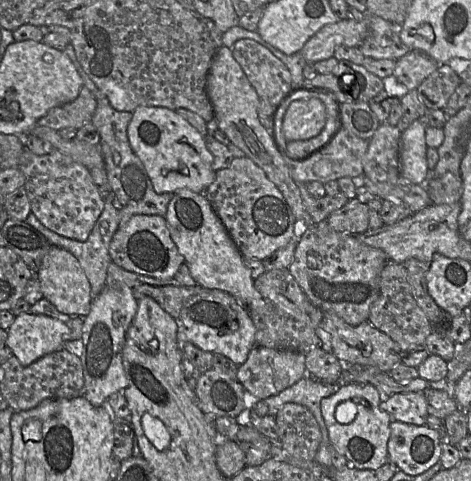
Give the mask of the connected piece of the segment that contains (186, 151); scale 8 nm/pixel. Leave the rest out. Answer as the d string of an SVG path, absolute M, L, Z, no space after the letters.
M139 106L132 113L127 135L131 148L142 161L155 192L173 194L178 190L188 189L204 193L214 182L216 171L212 168L213 157L207 149L205 137L174 110L165 107Z

